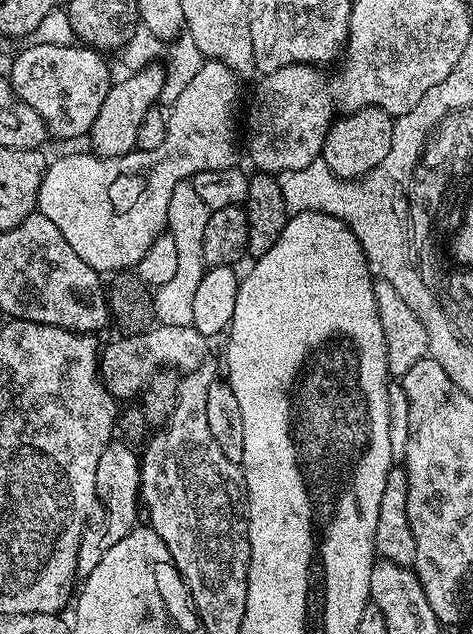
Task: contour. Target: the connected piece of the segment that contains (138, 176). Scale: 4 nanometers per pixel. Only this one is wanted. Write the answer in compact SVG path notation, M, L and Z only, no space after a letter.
M204 59L197 74L177 94L177 102L166 113L165 142L157 150L132 150L124 156L97 156L90 151L71 152L68 156L52 159L41 182L37 211L65 237L65 242L100 274L114 274L138 269L141 258L149 254L149 246L158 236L164 235L169 214L169 198L173 190L188 179L189 174L212 172L236 167L241 156L241 128L235 125L235 111L239 108L240 77L229 66L216 60Z

